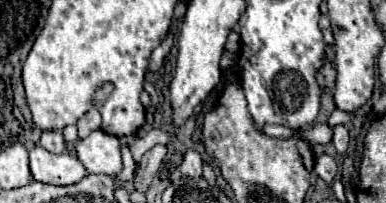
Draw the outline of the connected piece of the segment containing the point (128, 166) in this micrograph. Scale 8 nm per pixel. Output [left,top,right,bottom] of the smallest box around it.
[115,146,136,183]

